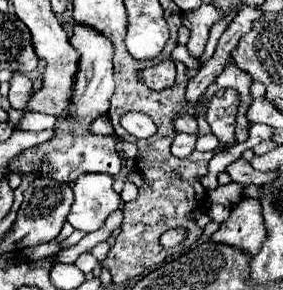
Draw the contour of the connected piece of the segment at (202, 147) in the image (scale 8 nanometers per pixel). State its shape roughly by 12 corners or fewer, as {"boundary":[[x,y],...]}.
{"boundary":[[211,134],[197,139],[196,150],[213,151],[219,145],[218,138]]}

